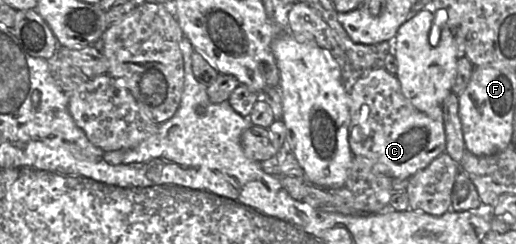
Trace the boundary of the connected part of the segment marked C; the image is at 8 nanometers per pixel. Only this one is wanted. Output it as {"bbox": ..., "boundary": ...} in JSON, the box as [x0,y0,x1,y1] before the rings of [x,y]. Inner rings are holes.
{"bbox":[347,69,446,179],"boundary":[[[374,69],[362,75],[350,90],[347,90],[350,98],[350,119],[349,119],[349,146],[353,157],[363,157],[372,163],[372,167],[392,179],[411,178],[417,172],[425,169],[434,159],[445,153],[446,134],[443,120],[435,120],[427,114],[417,110],[412,103],[403,95],[400,83],[396,75],[390,74],[386,69]]]}

